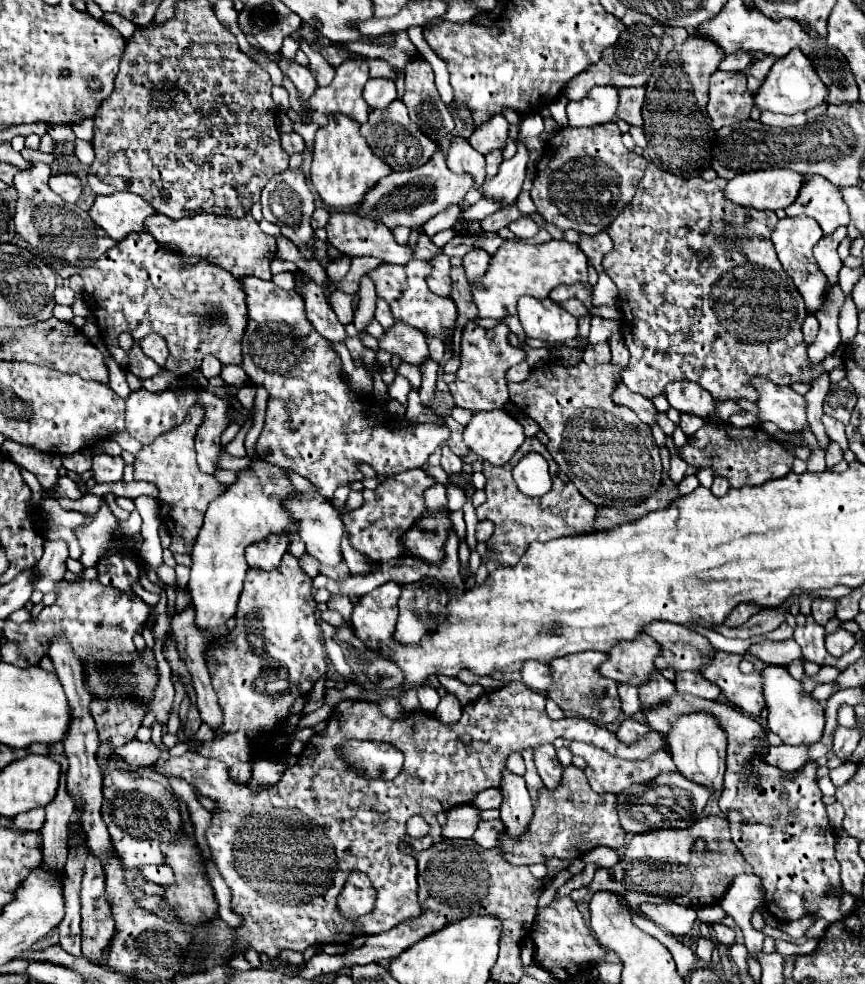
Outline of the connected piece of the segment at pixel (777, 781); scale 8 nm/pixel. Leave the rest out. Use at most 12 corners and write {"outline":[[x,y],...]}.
{"outline":[[677,693],[643,713],[713,715],[727,733],[719,807],[779,921],[843,917],[817,763],[757,757],[767,729]]}

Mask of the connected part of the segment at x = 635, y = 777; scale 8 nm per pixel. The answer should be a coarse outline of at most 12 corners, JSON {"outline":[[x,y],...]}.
{"outline":[[573,741],[593,791],[617,793],[675,773],[669,751],[627,761]]}

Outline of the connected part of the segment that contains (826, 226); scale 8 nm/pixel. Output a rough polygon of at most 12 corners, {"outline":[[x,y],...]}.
{"outline":[[807,175],[789,217],[813,217],[825,235],[849,223],[839,187]]}

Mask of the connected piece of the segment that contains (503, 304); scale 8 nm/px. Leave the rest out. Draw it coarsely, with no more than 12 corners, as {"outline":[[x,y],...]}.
{"outline":[[505,241],[473,287],[483,319],[515,315],[519,295],[589,283],[577,243]]}

